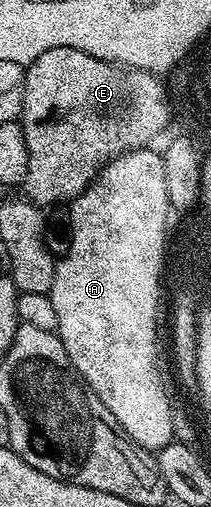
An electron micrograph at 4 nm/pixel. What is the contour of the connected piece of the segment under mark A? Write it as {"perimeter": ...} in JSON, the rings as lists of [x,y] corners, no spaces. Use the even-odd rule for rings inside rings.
{"perimeter":[[[153,147],[144,149],[133,149],[130,153],[121,153],[113,158],[100,173],[97,180],[90,183],[86,189],[74,197],[69,209],[69,250],[65,253],[65,258],[56,262],[53,271],[53,285],[49,288],[48,294],[51,303],[55,303],[55,316],[59,319],[57,324],[57,336],[60,337],[71,363],[77,369],[82,381],[99,395],[103,407],[111,411],[116,428],[124,436],[133,441],[140,449],[156,451],[167,447],[170,441],[174,440],[171,407],[168,397],[161,382],[162,373],[158,365],[158,355],[156,353],[155,334],[151,331],[151,307],[157,302],[157,255],[159,250],[159,234],[161,234],[162,224],[171,213],[171,206],[167,199],[167,178],[163,176],[163,156],[157,153]]]}

